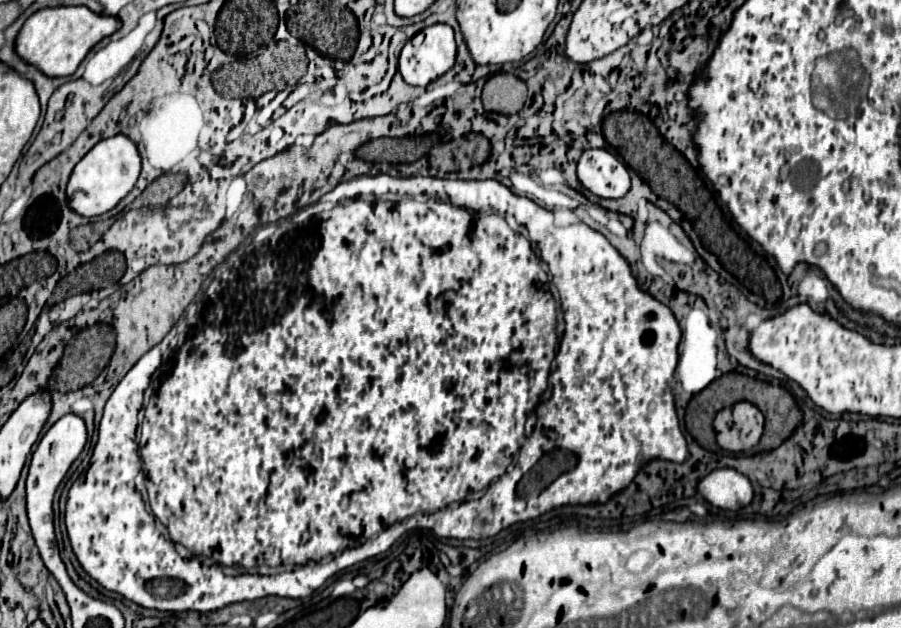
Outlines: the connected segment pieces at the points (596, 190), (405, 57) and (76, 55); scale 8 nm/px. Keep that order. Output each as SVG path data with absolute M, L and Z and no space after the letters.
M606 148L584 150L578 160L580 184L600 198L620 198L631 187L625 164Z
M434 24L422 30L424 42L416 48L408 42L400 52L400 74L412 86L426 86L448 72L456 58L454 30L446 24Z
M56 6L56 8L42 8L32 14L18 34L16 52L30 64L38 66L44 74L56 76L70 76L76 72L80 62L98 44L102 38L112 36L122 26L118 16L96 14L88 6Z

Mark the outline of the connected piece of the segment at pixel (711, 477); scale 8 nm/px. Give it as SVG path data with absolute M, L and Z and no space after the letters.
M718 468L704 476L698 482L698 494L712 506L724 510L740 510L748 506L754 496L750 480L732 468Z

